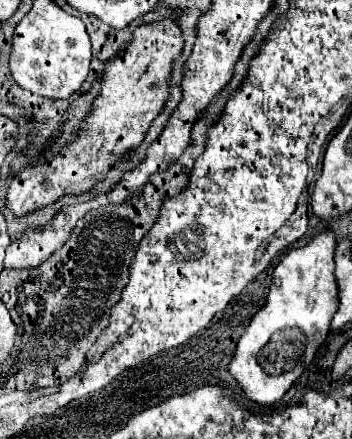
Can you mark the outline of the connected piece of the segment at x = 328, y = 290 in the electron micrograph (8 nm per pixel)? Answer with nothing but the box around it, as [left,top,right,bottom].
[230,230,336,406]

